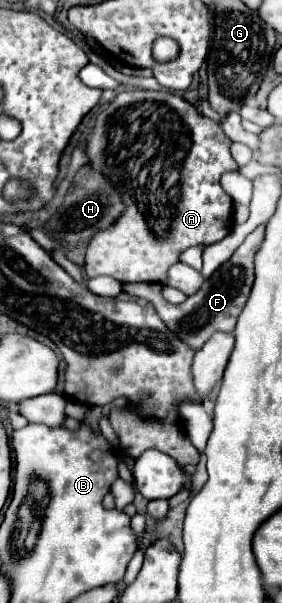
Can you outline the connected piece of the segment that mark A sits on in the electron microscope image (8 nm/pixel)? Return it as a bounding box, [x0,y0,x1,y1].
[85,90,237,284]

